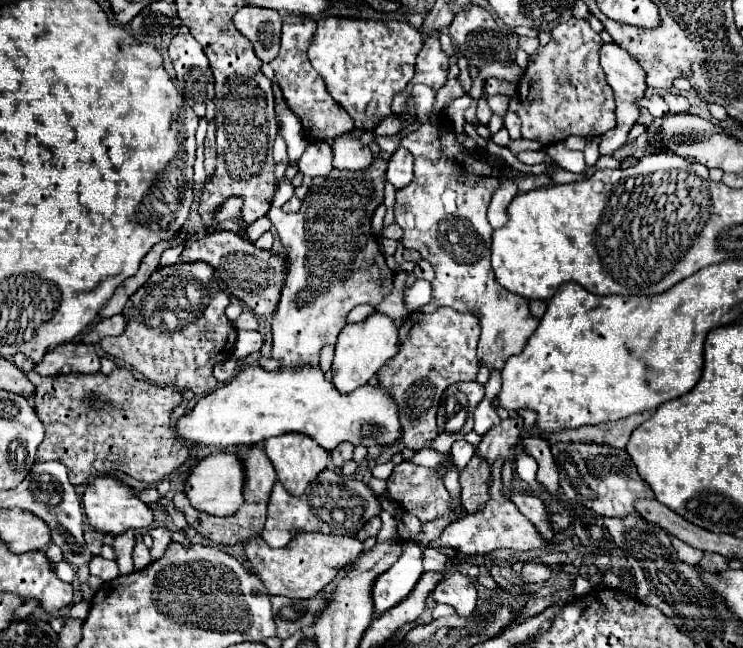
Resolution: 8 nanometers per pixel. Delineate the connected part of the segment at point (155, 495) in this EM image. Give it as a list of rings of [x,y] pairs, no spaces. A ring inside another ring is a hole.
[[[151,486],[151,488],[143,488],[143,490],[135,490],[135,488],[131,488],[133,492],[137,492],[137,496],[141,498],[141,500],[145,500],[145,502],[159,502],[159,504],[165,504],[165,498],[161,498],[159,496],[159,492],[157,492],[157,488],[155,486]]]

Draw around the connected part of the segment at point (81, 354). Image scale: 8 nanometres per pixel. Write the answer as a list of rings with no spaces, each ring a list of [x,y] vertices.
[[[61,344],[49,350],[41,364],[35,364],[35,372],[41,376],[59,376],[79,372],[95,374],[99,370],[99,356],[93,346],[87,344]]]

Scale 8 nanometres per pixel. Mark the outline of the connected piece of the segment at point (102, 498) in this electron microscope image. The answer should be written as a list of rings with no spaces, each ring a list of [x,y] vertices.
[[[99,476],[97,480],[93,480],[91,484],[87,484],[85,492],[83,492],[83,508],[87,514],[87,522],[105,534],[121,534],[129,528],[147,528],[153,522],[153,512],[147,504],[143,504],[125,484],[117,482],[111,476]]]

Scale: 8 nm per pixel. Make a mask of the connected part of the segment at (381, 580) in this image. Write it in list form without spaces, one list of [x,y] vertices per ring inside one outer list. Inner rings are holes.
[[[403,540],[401,548],[403,552],[397,562],[389,570],[385,570],[385,574],[379,574],[377,582],[373,582],[371,586],[371,596],[377,614],[383,614],[391,606],[399,604],[425,572],[421,564],[419,544],[413,540]]]

